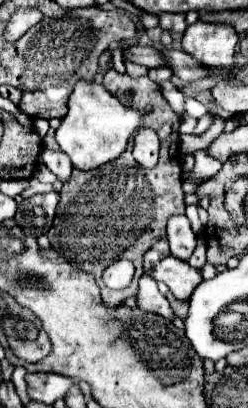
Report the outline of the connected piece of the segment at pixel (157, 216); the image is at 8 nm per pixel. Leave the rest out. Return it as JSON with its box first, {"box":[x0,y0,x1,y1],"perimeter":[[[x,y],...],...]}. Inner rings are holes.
{"box":[47,69,185,307],"perimeter":[[[109,69],[105,73],[103,85],[109,93],[113,93],[119,101],[123,101],[125,91],[133,91],[131,103],[127,107],[133,109],[145,109],[147,105],[153,105],[153,113],[147,113],[143,117],[143,125],[151,127],[161,141],[161,153],[159,163],[153,169],[139,169],[137,161],[133,159],[131,151],[133,145],[127,145],[127,151],[111,163],[105,163],[91,171],[79,171],[73,169],[69,181],[61,189],[61,201],[57,207],[57,215],[53,221],[53,227],[49,229],[47,237],[51,241],[51,247],[61,253],[63,259],[67,259],[73,267],[91,273],[99,287],[103,303],[109,307],[121,305],[127,297],[133,297],[137,293],[137,279],[143,275],[143,253],[151,249],[151,245],[157,239],[165,237],[165,225],[163,217],[167,213],[181,215],[185,213],[185,201],[181,191],[181,155],[179,155],[179,125],[181,117],[171,109],[167,99],[161,95],[159,85],[151,83],[149,77],[131,79],[129,75],[119,75],[115,69]],[[119,259],[133,261],[137,273],[131,283],[131,287],[113,291],[107,289],[101,281],[101,273],[105,267]]]}

